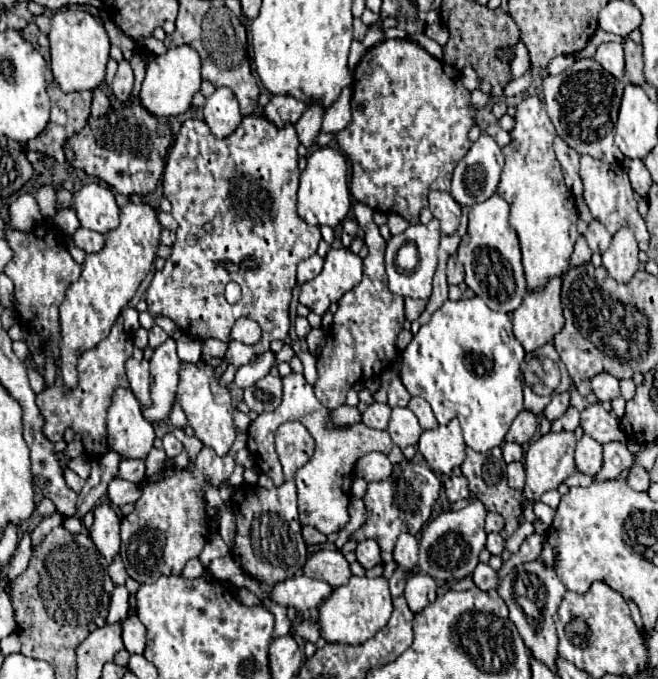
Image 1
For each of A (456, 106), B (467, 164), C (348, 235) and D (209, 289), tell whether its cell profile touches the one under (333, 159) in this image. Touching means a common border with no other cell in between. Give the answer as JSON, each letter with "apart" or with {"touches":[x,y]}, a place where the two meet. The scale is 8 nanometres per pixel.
{"A":{"touches":[349,170]},"B":"apart","C":{"touches":[343,219]},"D":{"touches":[296,205]}}

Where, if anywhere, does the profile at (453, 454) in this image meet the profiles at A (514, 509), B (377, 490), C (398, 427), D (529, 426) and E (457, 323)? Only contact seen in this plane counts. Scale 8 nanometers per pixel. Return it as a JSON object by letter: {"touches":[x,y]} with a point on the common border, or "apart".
{"A":{"touches":[465,456]},"B":{"touches":[432,470]},"C":{"touches":[419,439]},"D":"apart","E":{"touches":[459,426]}}

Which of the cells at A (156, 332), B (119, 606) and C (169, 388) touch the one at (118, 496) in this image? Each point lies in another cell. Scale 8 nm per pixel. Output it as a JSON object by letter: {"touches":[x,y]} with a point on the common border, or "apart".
{"A":"apart","B":"apart","C":"apart"}

